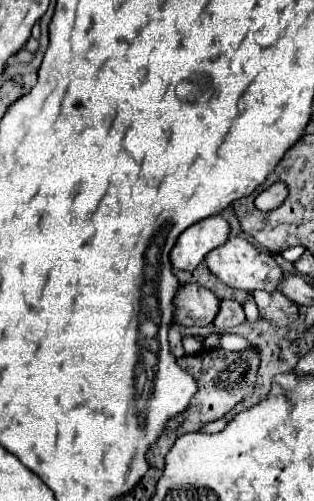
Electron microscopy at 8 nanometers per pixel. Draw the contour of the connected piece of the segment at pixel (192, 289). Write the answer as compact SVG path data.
M184 284L174 298L174 318L182 326L206 326L218 314L220 300L198 284Z

